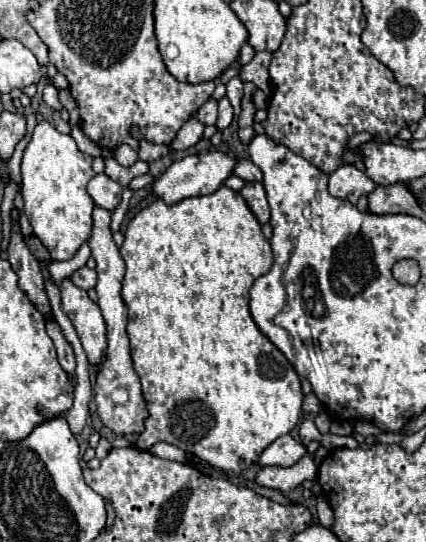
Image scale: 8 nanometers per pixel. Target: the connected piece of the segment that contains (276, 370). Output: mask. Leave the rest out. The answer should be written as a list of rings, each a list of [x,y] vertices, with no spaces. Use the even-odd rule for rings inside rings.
[[[220,186],[214,194],[210,196],[192,196],[184,198],[176,204],[166,204],[162,198],[154,200],[146,208],[142,208],[130,222],[124,232],[124,244],[120,246],[120,256],[126,262],[126,276],[122,282],[122,298],[128,306],[128,338],[130,338],[130,350],[132,350],[132,360],[134,360],[134,370],[140,378],[142,384],[142,394],[148,406],[150,416],[146,418],[146,430],[138,436],[136,448],[150,450],[158,442],[168,442],[174,444],[182,450],[186,450],[192,456],[198,456],[200,460],[220,468],[220,470],[232,470],[240,472],[246,466],[254,464],[258,454],[274,442],[274,438],[288,434],[298,418],[300,418],[300,408],[302,408],[302,388],[300,388],[300,378],[292,364],[286,360],[286,356],[258,330],[254,324],[250,310],[248,310],[248,292],[254,284],[256,278],[266,274],[272,266],[272,248],[270,242],[264,238],[260,224],[252,210],[248,208],[246,200],[242,198],[240,192],[230,190],[228,186]]]

